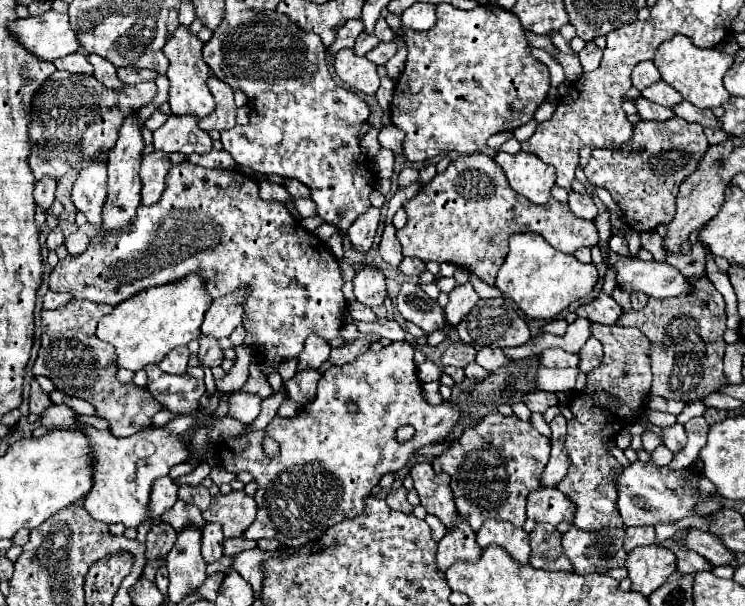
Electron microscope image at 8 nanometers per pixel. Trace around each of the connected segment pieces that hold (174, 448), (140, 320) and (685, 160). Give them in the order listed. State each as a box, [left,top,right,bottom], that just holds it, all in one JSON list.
[[40,404,190,526],[96,274,210,370],[584,118,708,232]]

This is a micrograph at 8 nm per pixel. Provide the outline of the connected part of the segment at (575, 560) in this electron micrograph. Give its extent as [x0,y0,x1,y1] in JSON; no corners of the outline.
[562,526,626,574]

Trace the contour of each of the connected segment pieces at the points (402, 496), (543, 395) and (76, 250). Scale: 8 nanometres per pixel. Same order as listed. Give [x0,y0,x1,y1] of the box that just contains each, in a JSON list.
[[386,488,412,514],[522,390,558,412],[64,230,90,256]]

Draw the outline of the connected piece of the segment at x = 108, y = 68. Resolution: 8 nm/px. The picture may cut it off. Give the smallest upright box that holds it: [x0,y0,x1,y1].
[88,54,126,92]

